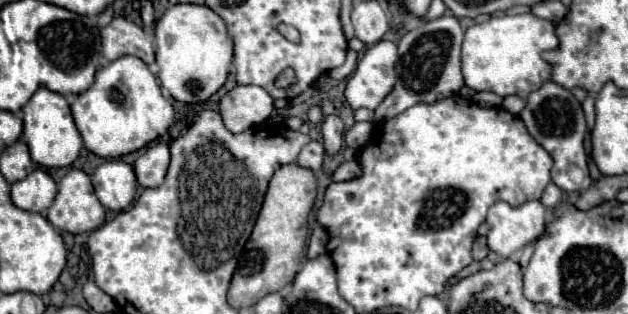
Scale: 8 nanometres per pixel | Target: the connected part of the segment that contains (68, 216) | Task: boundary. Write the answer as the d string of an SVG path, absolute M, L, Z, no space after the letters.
M72 169L64 175L46 217L56 229L72 235L94 231L104 223L104 207L84 171Z

